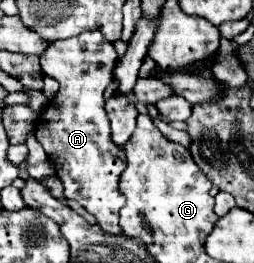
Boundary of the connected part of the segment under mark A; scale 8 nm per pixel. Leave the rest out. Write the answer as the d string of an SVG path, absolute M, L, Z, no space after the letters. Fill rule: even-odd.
M87 31L67 41L55 41L55 45L49 45L41 55L41 69L45 75L53 77L59 83L59 93L47 103L35 127L35 137L43 145L45 153L49 155L55 167L57 177L65 187L65 197L77 201L91 215L95 215L99 221L99 227L105 233L121 233L119 209L125 205L125 197L119 191L119 177L127 167L127 159L125 159L125 151L111 141L111 129L109 129L107 113L103 109L105 105L103 91L115 77L113 71L117 67L117 61L119 61L119 55L113 43L109 43L99 31Z

